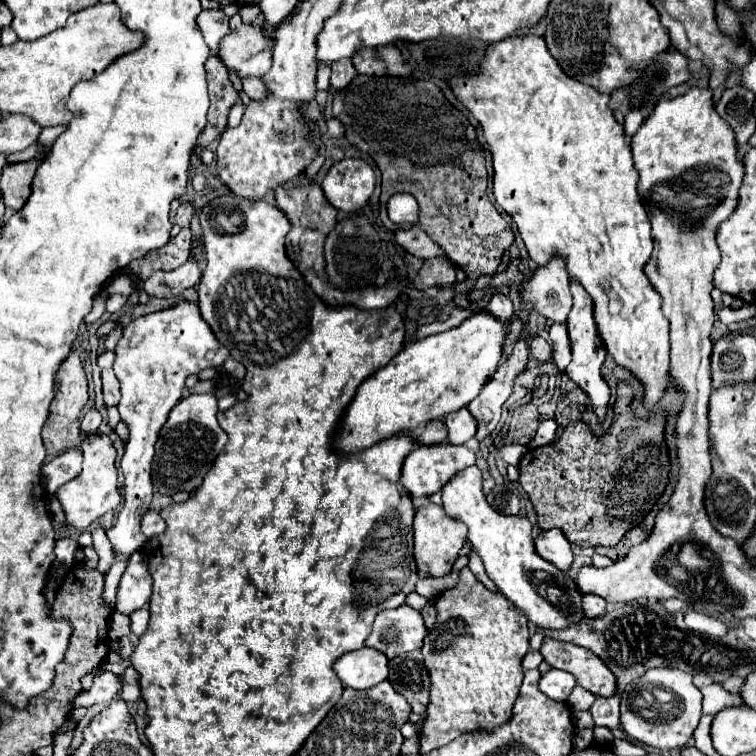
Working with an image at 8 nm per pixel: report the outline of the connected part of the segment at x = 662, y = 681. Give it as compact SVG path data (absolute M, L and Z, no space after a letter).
M671 667L651 669L643 677L631 681L631 687L625 687L621 701L621 727L631 739L643 745L655 749L683 749L703 715L701 701L701 691L685 671Z

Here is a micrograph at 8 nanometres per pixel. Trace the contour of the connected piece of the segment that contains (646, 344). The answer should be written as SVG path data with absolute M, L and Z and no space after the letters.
M523 35L523 37L509 37L503 39L499 43L493 43L487 49L487 59L481 65L481 75L479 77L465 77L465 79L451 79L451 89L457 95L457 99L475 115L475 119L483 125L485 131L485 141L489 143L491 155L493 155L493 195L495 195L495 203L499 207L503 207L511 219L517 223L517 229L523 237L523 243L527 247L527 253L531 257L531 261L535 265L543 265L549 263L553 257L559 257L565 261L567 273L571 281L579 281L579 285L583 285L583 289L589 293L589 297L593 299L593 313L595 313L595 323L597 323L597 331L599 337L603 339L603 345L607 349L607 353L613 357L615 365L627 369L633 377L639 379L639 383L643 385L643 407L653 411L655 405L661 401L661 397L667 393L667 385L669 385L669 323L661 313L661 297L653 291L643 267L647 265L647 259L651 259L651 225L649 225L649 217L645 213L645 207L639 199L637 193L637 171L635 171L635 163L631 157L631 149L629 143L625 143L625 131L623 125L613 117L613 111L609 109L607 101L609 95L601 95L597 93L593 87L585 87L583 83L571 79L569 75L565 75L557 61L549 55L547 47L545 47L545 39L537 37L537 35Z

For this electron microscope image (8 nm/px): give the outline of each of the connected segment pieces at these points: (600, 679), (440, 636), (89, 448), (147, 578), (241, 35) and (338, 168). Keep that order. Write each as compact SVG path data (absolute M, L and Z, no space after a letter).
M545 639L541 655L551 667L569 671L577 679L577 685L593 695L611 697L617 693L617 679L613 671L595 653L573 643Z
M467 567L461 569L457 585L435 597L433 605L437 609L437 623L435 629L425 637L423 645L425 667L431 673L431 701L421 731L421 755L451 743L455 737L467 731L493 731L495 727L509 721L523 681L521 659L529 651L529 631L525 615L521 615L517 607L511 607L501 593L489 591L479 579L475 579L475 575Z
M93 433L83 441L83 451L85 451L83 471L75 479L71 479L63 487L59 487L59 491L57 491L57 499L63 507L67 525L71 525L79 531L87 529L103 513L117 509L119 499L121 499L119 491L117 491L117 469L115 469L117 451L113 447L113 441L103 433Z
M133 553L117 591L117 611L129 615L151 599L151 573L143 553Z
M263 15L253 25L241 25L237 31L229 33L221 41L219 57L227 65L227 69L235 69L239 77L261 77L271 69L271 51L273 51L273 39L267 39L263 35Z
M343 159L335 163L323 179L323 193L327 201L345 211L363 211L375 191L375 173L363 159Z

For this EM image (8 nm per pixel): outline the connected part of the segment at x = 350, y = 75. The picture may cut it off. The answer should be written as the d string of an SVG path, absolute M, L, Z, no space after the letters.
M341 59L339 63L333 63L331 69L333 69L333 73L331 73L331 89L337 89L337 91L347 87L357 77L357 71L355 71L351 59Z

